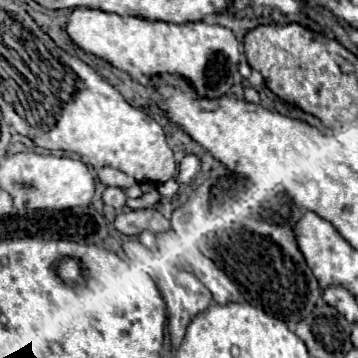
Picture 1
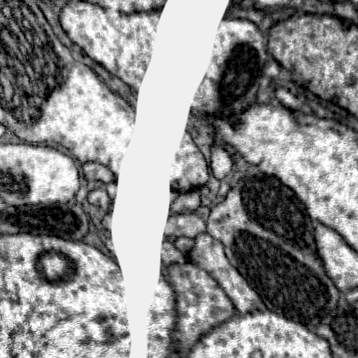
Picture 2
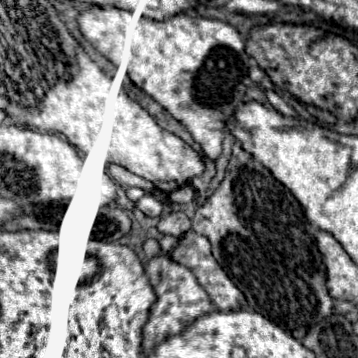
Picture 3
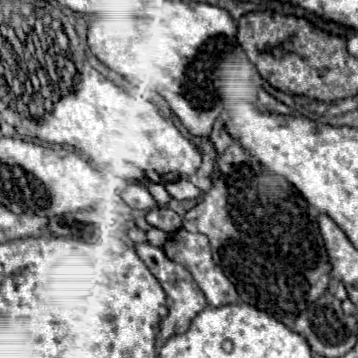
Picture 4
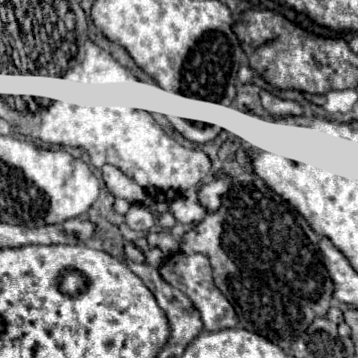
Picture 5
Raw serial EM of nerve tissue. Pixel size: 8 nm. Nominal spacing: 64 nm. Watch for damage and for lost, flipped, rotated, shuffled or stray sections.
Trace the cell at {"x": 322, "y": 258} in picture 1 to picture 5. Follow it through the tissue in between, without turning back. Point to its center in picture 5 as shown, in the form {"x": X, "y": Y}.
{"x": 357, "y": 291}

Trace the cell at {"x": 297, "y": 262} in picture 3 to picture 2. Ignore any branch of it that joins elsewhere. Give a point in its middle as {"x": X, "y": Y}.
{"x": 267, "y": 235}

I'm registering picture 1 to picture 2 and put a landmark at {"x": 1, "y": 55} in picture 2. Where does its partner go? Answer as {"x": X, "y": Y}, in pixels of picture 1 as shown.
{"x": 7, "y": 66}

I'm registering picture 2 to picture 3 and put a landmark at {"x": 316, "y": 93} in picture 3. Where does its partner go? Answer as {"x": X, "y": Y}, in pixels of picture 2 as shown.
{"x": 333, "y": 90}

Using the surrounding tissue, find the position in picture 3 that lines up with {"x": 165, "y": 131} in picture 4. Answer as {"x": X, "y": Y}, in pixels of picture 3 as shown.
{"x": 169, "y": 141}

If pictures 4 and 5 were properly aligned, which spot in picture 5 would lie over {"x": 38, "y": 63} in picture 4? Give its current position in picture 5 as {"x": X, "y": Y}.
{"x": 40, "y": 47}

